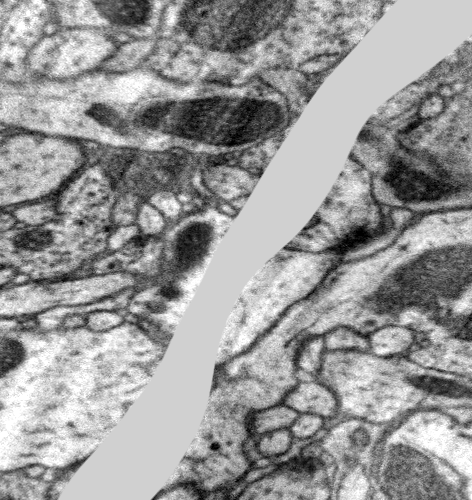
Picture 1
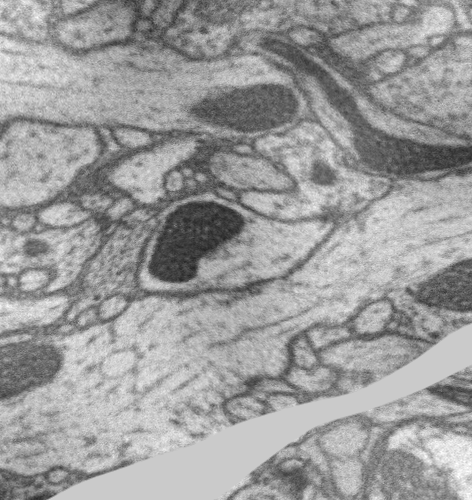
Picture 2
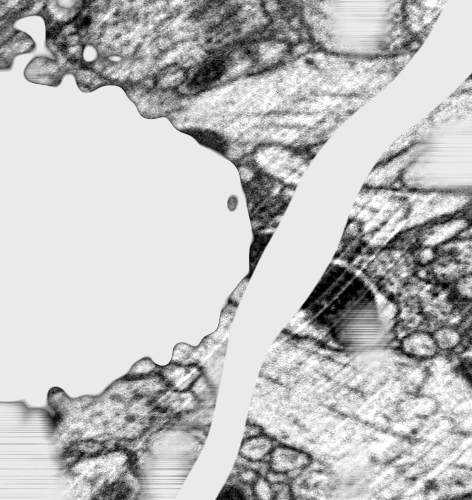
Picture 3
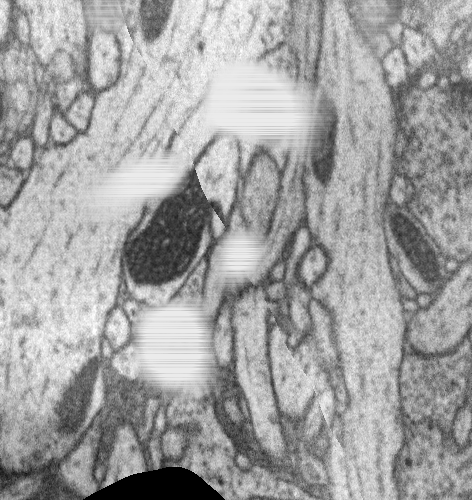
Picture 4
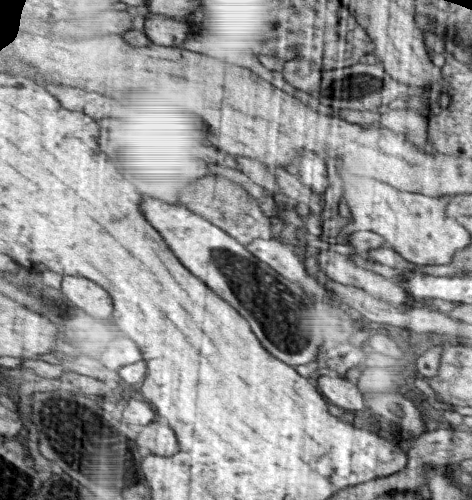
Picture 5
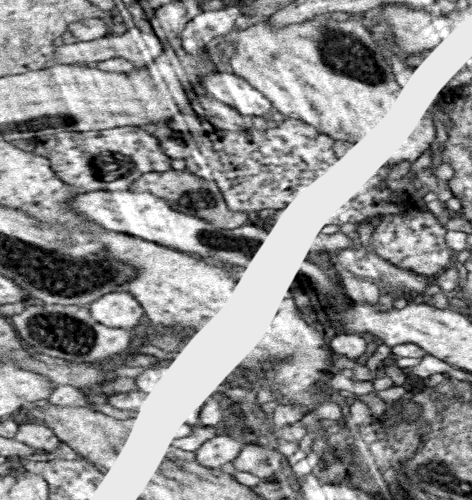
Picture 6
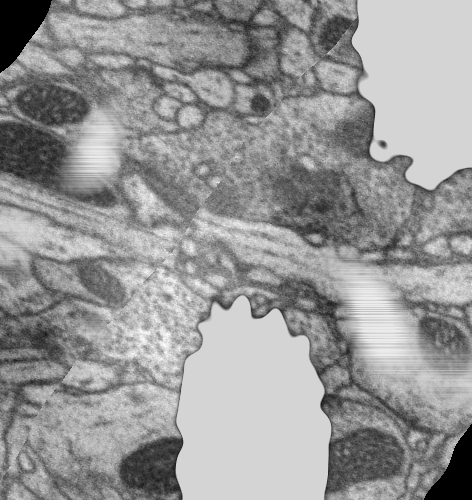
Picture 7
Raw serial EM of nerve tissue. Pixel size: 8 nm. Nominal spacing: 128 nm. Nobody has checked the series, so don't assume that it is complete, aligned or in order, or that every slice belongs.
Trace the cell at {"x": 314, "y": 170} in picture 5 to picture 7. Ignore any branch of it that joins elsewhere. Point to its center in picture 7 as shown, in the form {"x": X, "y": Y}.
{"x": 86, "y": 375}

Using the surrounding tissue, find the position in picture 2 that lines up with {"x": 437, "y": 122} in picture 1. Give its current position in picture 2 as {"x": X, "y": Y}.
{"x": 400, "y": 82}

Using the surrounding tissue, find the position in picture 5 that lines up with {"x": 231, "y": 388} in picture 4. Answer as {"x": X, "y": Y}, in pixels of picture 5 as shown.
{"x": 437, "y": 311}

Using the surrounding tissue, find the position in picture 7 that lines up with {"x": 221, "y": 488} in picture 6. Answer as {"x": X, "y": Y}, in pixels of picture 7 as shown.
{"x": 236, "y": 61}

